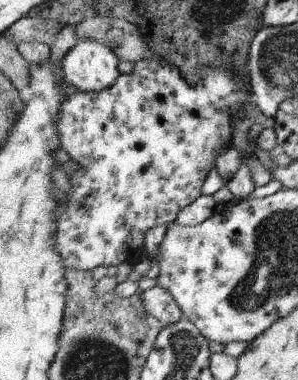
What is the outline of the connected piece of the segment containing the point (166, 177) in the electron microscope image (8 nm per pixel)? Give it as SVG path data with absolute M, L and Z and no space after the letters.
M157 57L143 58L134 63L130 73L119 76L114 84L106 90L100 92L83 92L77 90L70 94L65 105L62 107L61 117L58 121L58 128L61 130L62 148L69 155L67 159L67 187L65 193L68 195L68 202L58 209L58 252L65 258L66 266L78 270L91 270L101 267L109 267L110 265L121 265L122 263L131 263L132 265L142 266L144 258L142 253L145 251L144 239L147 230L158 225L169 225L176 221L178 213L193 203L199 195L201 195L201 185L207 177L207 173L213 169L215 159L225 152L225 147L229 146L229 139L233 138L233 121L231 117L239 113L239 109L245 107L245 103L249 102L250 95L248 92L247 78L242 82L239 78L231 79L231 75L223 69L209 69L209 67L201 67L197 79L193 83L189 83L183 73L167 63L161 63Z

